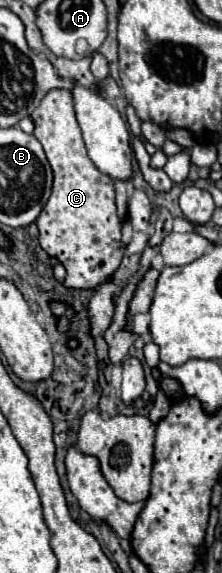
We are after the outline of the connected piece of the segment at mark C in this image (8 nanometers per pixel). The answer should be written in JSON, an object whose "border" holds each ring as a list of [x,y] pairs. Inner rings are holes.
{"border":[[[68,89],[48,91],[40,107],[32,113],[32,121],[34,137],[42,143],[54,171],[52,195],[36,219],[40,229],[40,247],[66,267],[66,287],[94,289],[120,267],[126,249],[120,241],[122,221],[116,215],[114,181],[104,173],[98,173],[86,153],[72,93]]]}

